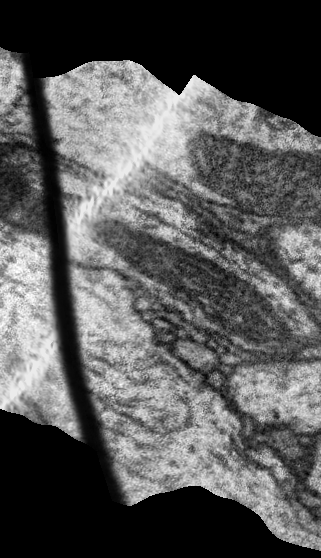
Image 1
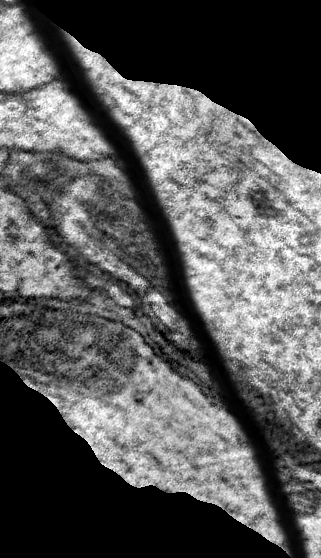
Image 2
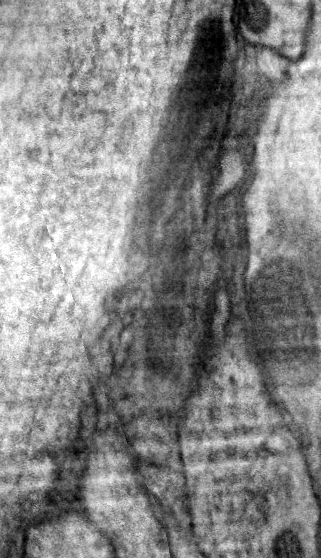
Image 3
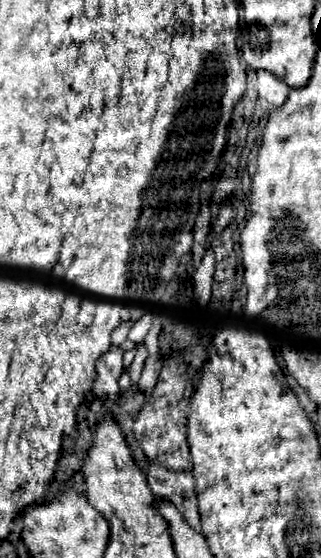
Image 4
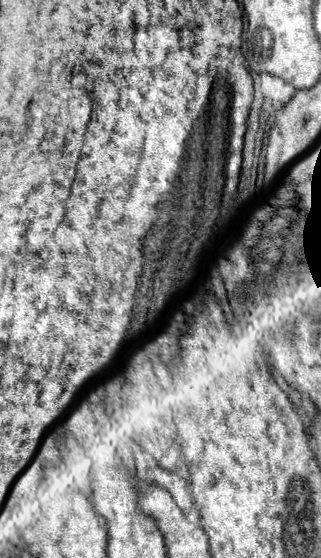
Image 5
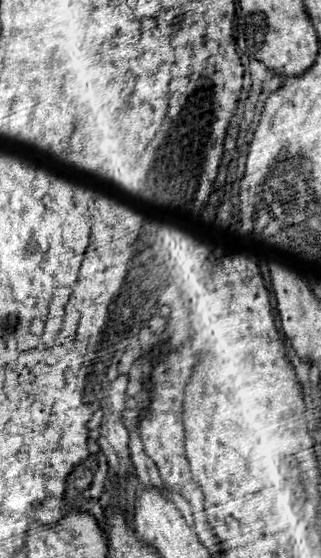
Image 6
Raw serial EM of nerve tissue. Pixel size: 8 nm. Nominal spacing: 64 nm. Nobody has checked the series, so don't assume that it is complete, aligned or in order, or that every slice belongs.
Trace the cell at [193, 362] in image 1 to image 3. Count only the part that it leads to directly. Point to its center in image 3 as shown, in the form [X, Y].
[98, 361]

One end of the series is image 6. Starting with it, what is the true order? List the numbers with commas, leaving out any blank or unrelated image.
6, 5, 4, 3, 2, 1

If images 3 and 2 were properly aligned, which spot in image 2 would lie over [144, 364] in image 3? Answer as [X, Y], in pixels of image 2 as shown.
[112, 204]

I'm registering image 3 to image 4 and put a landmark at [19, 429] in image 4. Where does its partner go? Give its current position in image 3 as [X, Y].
[19, 461]

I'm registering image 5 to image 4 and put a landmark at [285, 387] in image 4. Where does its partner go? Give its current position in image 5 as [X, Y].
[270, 389]

